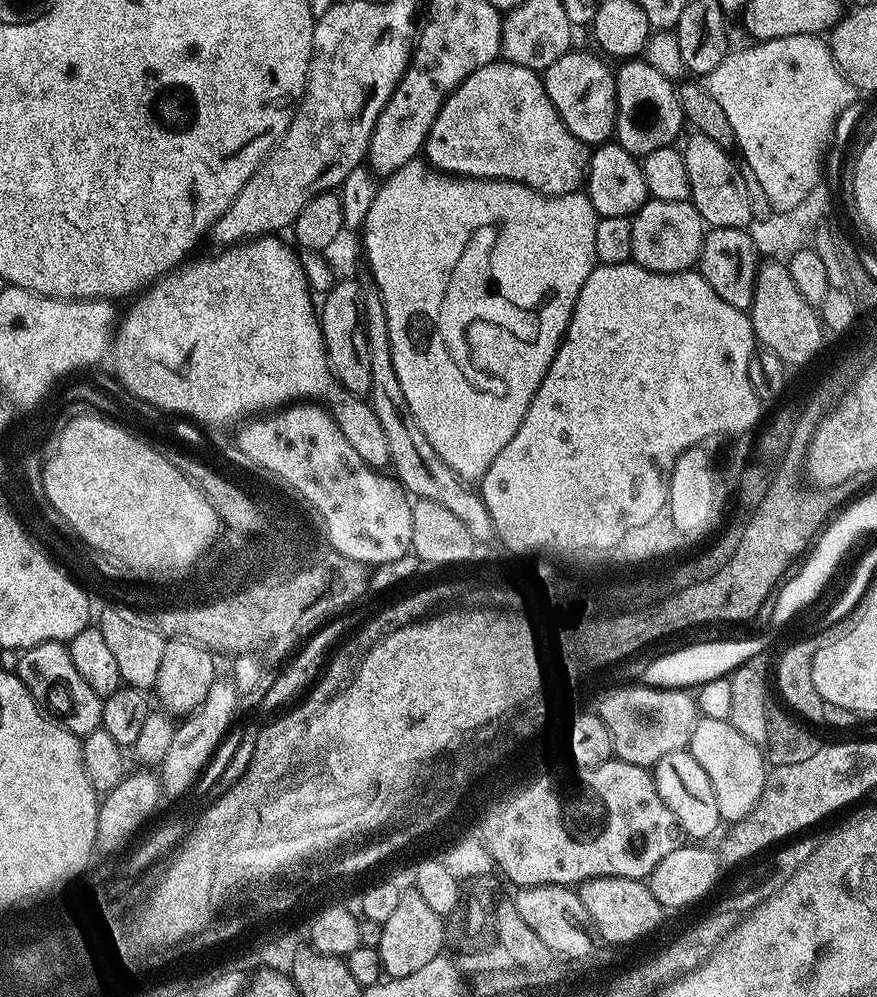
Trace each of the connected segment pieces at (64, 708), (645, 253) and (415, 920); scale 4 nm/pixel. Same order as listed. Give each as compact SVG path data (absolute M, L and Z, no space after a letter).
M59 640L42 642L33 648L23 649L20 665L14 668L20 681L26 686L26 690L42 705L45 713L56 718L68 716L66 726L72 733L81 738L88 736L98 727L101 727L100 719L104 709L102 698L82 682L78 670L74 670L74 662L68 653L67 643Z
M651 198L631 217L631 263L651 272L686 272L700 263L700 251L704 245L706 225L692 205L691 199L682 202L666 202Z
M415 894L401 895L394 914L386 918L386 922L380 925L380 942L378 951L380 954L380 968L385 977L397 980L406 974L414 974L426 966L435 956L441 955L444 944L445 921L434 910L422 902L420 896Z

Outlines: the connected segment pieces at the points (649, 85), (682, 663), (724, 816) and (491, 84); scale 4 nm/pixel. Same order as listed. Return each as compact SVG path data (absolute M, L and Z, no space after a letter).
M628 58L619 69L615 69L616 78L616 130L614 133L615 143L618 143L629 152L631 156L643 158L649 156L654 150L667 148L673 143L672 140L680 132L680 127L685 127L684 111L680 108L680 103L676 97L676 88L669 77L664 76L649 64L644 58Z
M762 634L750 638L734 640L708 640L696 642L668 652L648 663L643 672L641 683L649 688L678 688L690 690L700 687L715 678L726 678L741 665L755 661L772 644L771 638Z
M700 718L692 731L690 751L698 766L706 770L710 786L714 786L714 798L718 798L721 821L745 820L759 804L768 780L769 769L761 745L744 737L731 725L730 720Z
M497 62L487 64L474 74L470 74L457 88L452 89L444 98L444 105L438 110L434 122L428 131L428 137L424 140L422 156L435 171L470 180L512 180L515 184L524 184L535 192L541 192L543 196L561 196L567 192L575 192L586 180L586 148L578 138L574 138L564 123L560 121L560 115L554 110L547 94L544 92L544 81L537 73L526 66Z

